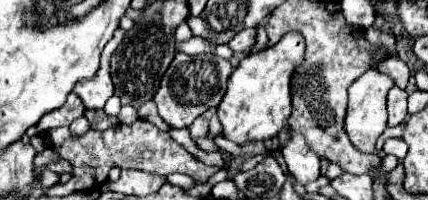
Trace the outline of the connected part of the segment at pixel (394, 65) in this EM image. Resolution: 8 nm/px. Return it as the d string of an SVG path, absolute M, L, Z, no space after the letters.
M389 57L389 59L383 61L381 69L383 69L383 73L387 73L387 75L395 81L397 87L407 89L407 83L409 83L409 77L411 77L411 71L409 71L409 67L407 67L405 61L401 61L401 59L397 59L397 57Z

